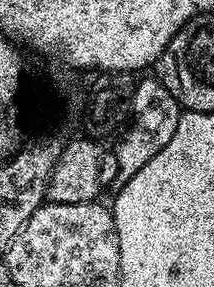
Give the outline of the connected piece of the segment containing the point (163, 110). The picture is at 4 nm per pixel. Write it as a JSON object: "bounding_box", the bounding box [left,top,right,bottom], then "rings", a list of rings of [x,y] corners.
{"bounding_box":[116,78,181,182],"rings":[[[159,78],[139,81],[136,84],[130,109],[132,117],[127,125],[129,128],[123,129],[124,137],[116,144],[117,181],[123,182],[134,178],[134,174],[138,174],[138,170],[142,170],[142,166],[146,166],[146,162],[150,162],[150,158],[154,158],[154,154],[158,154],[158,150],[162,150],[162,146],[166,146],[166,142],[174,138],[174,130],[178,130],[181,111],[181,106],[174,98],[174,94],[166,90],[166,86]]]}

